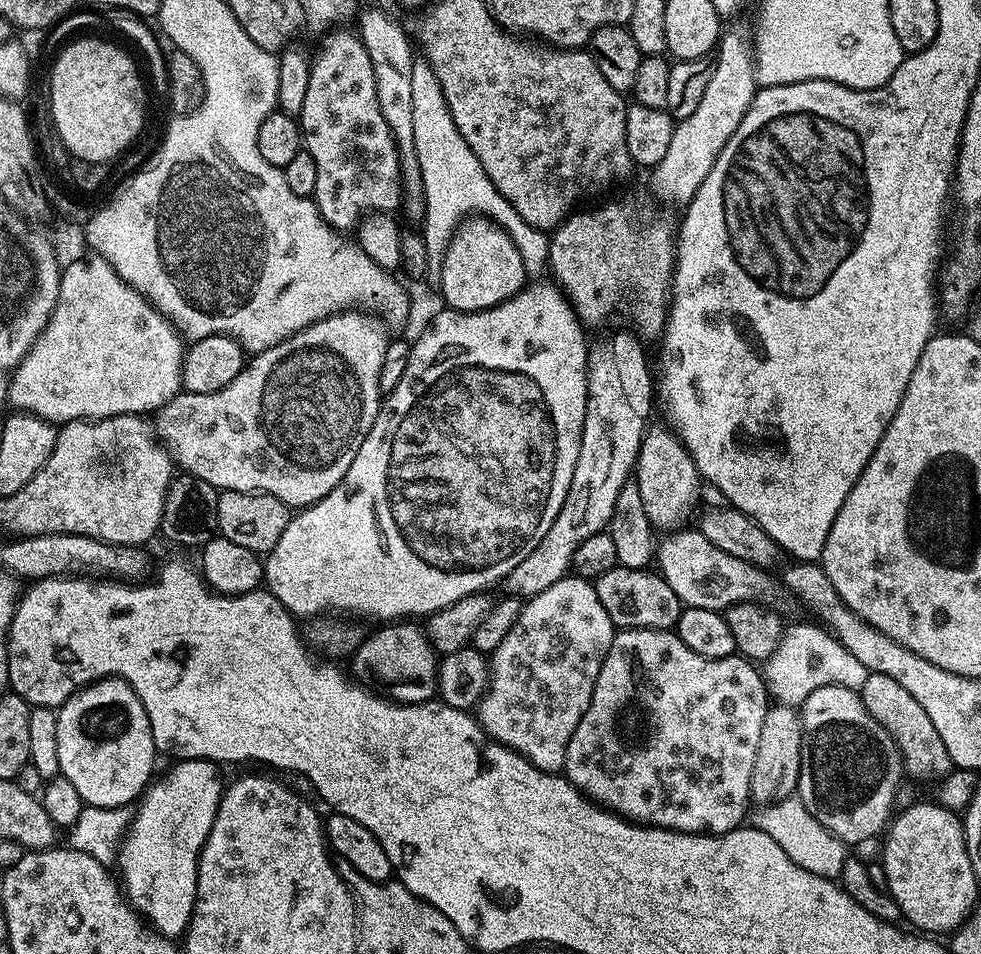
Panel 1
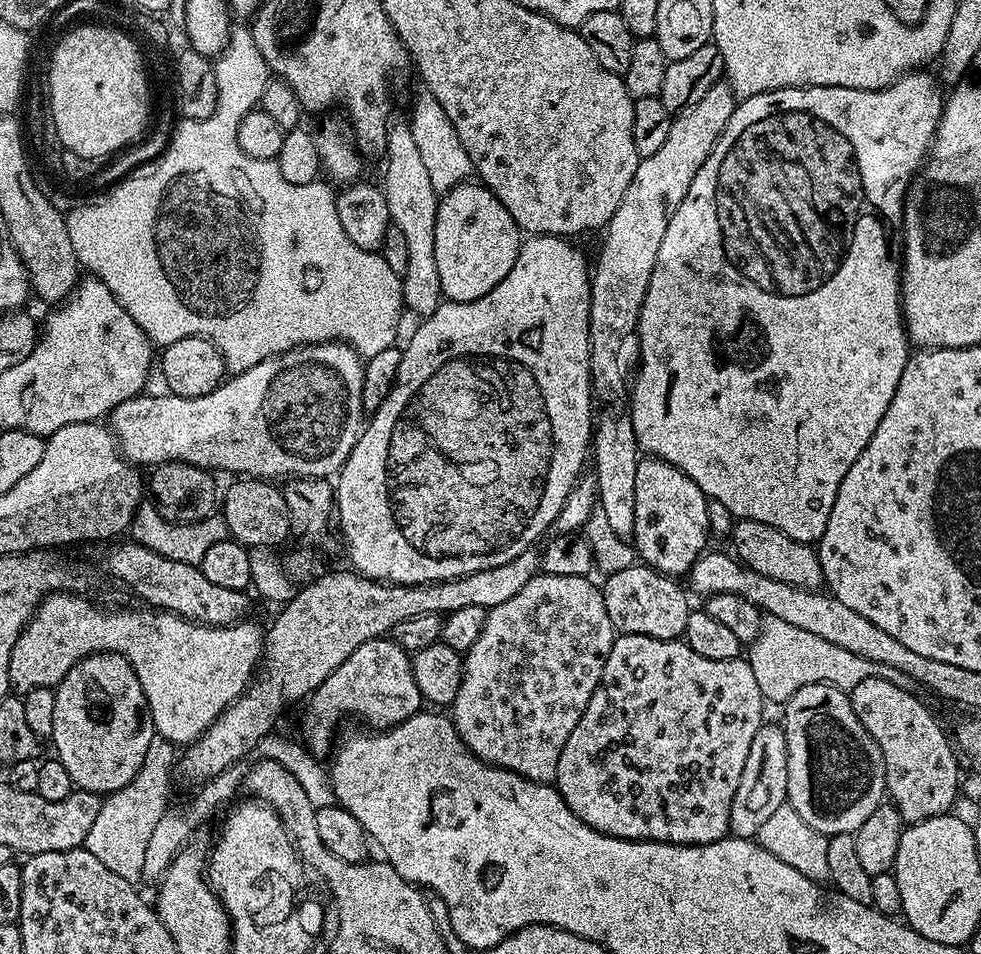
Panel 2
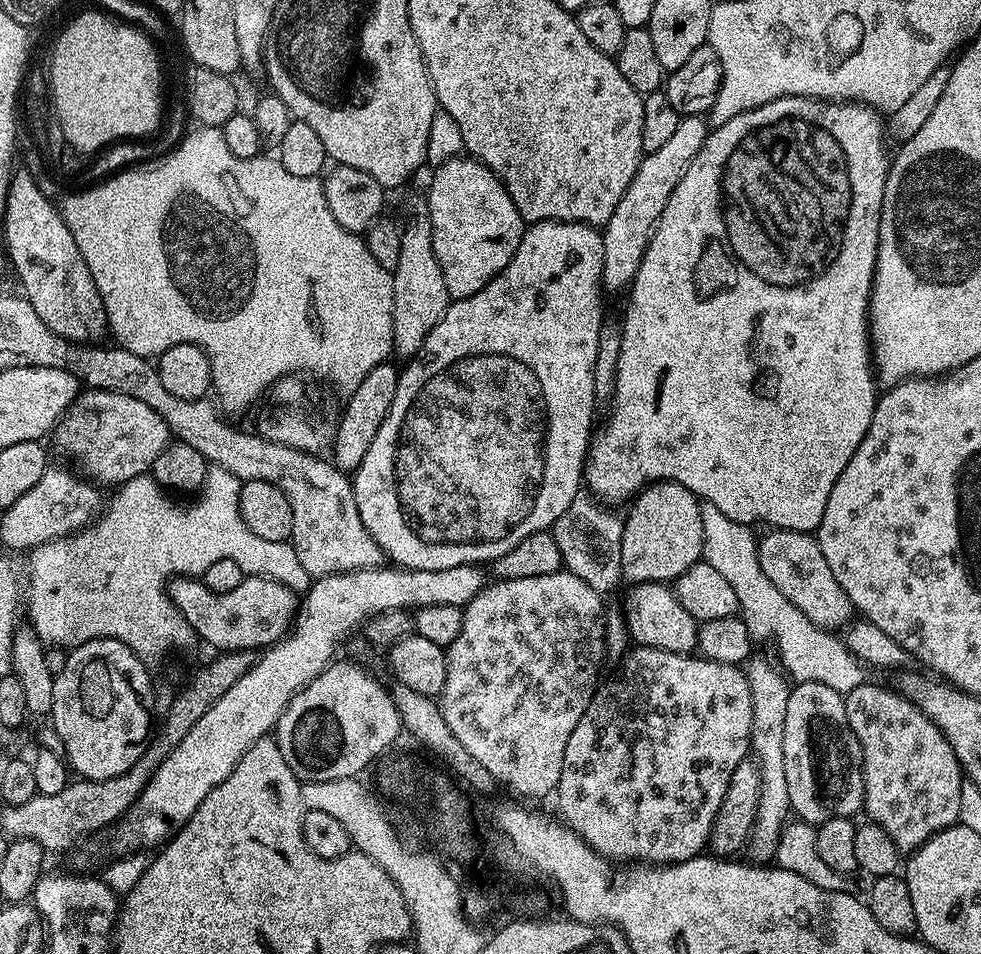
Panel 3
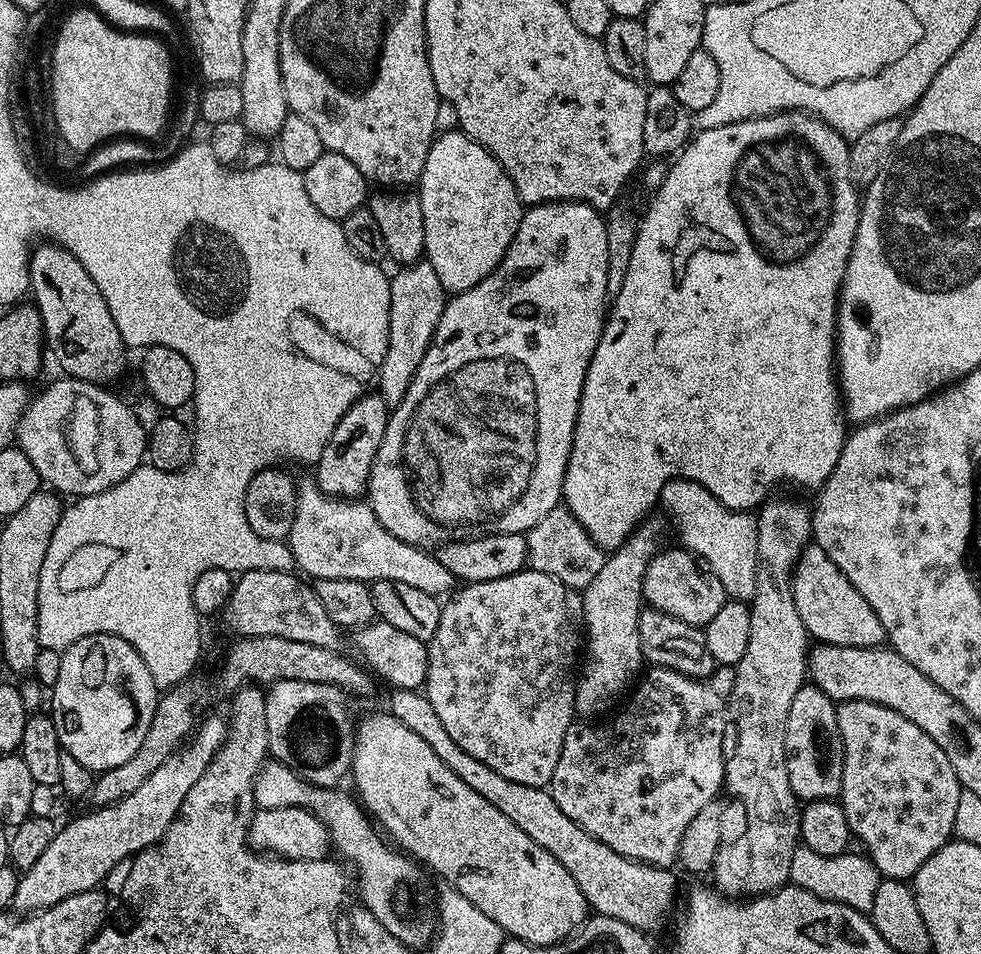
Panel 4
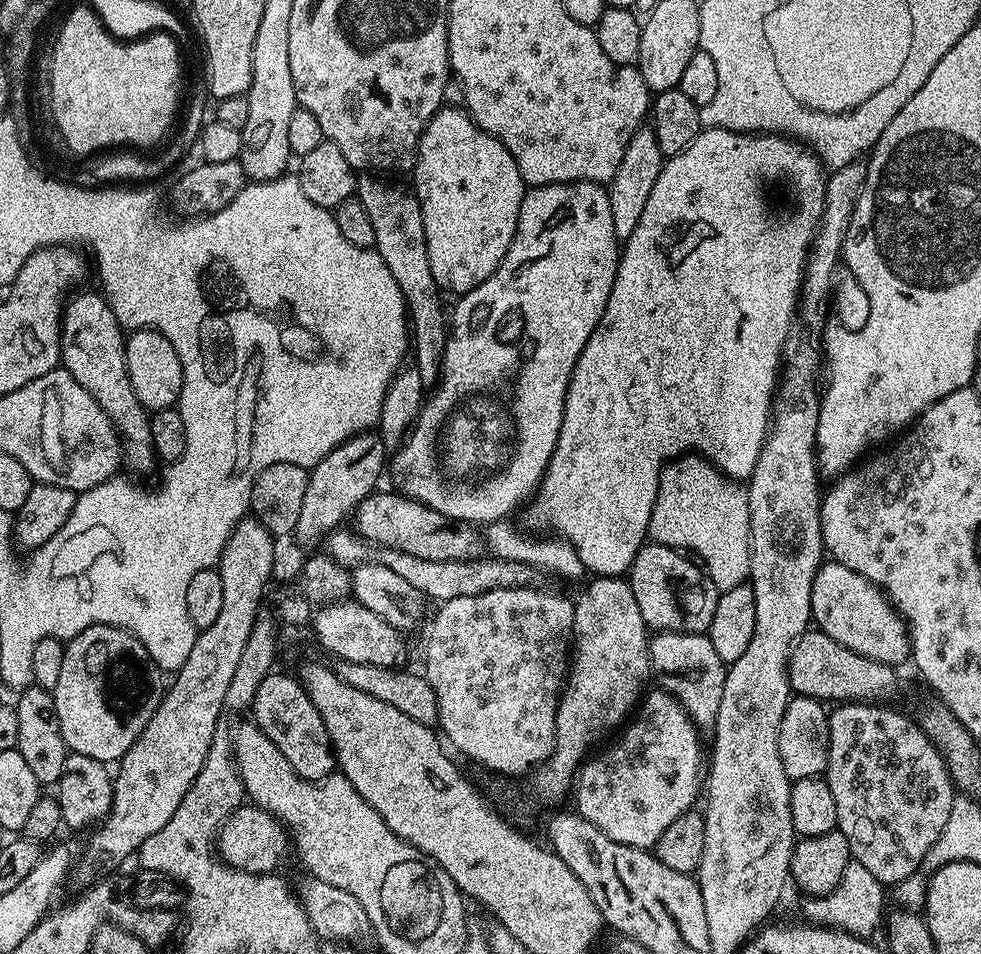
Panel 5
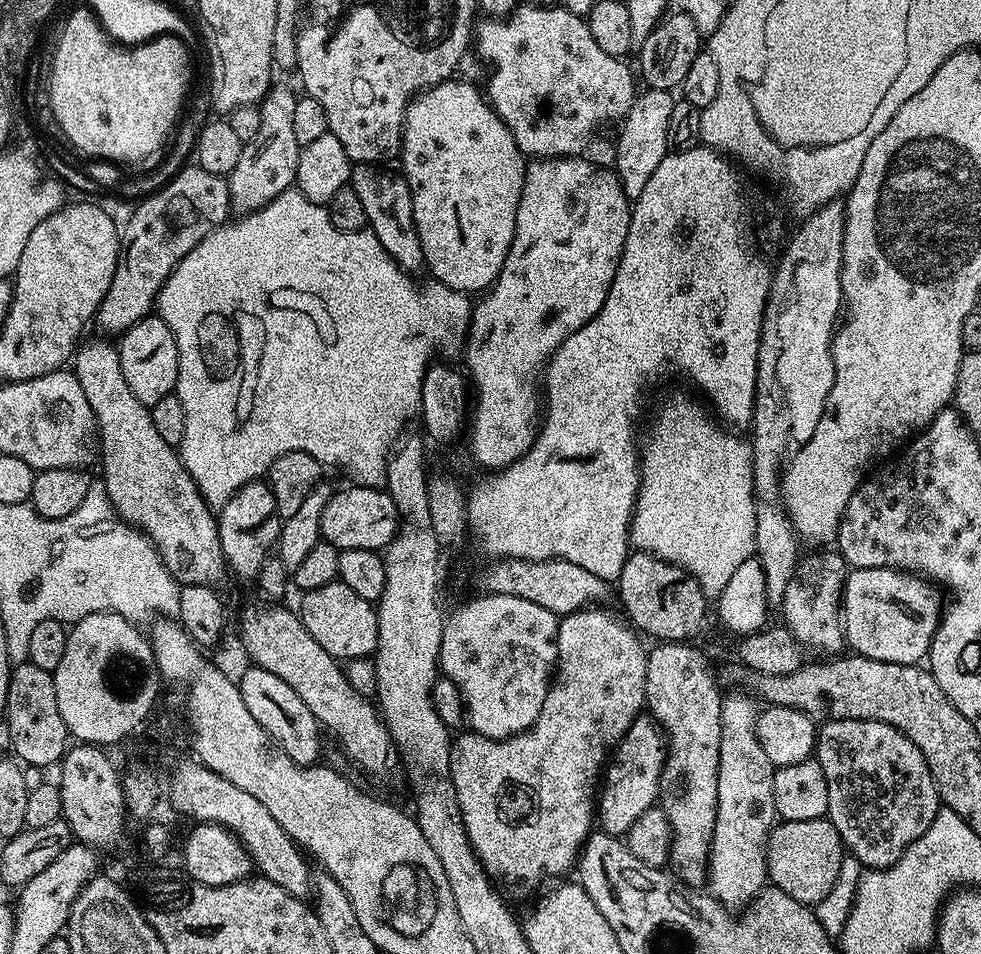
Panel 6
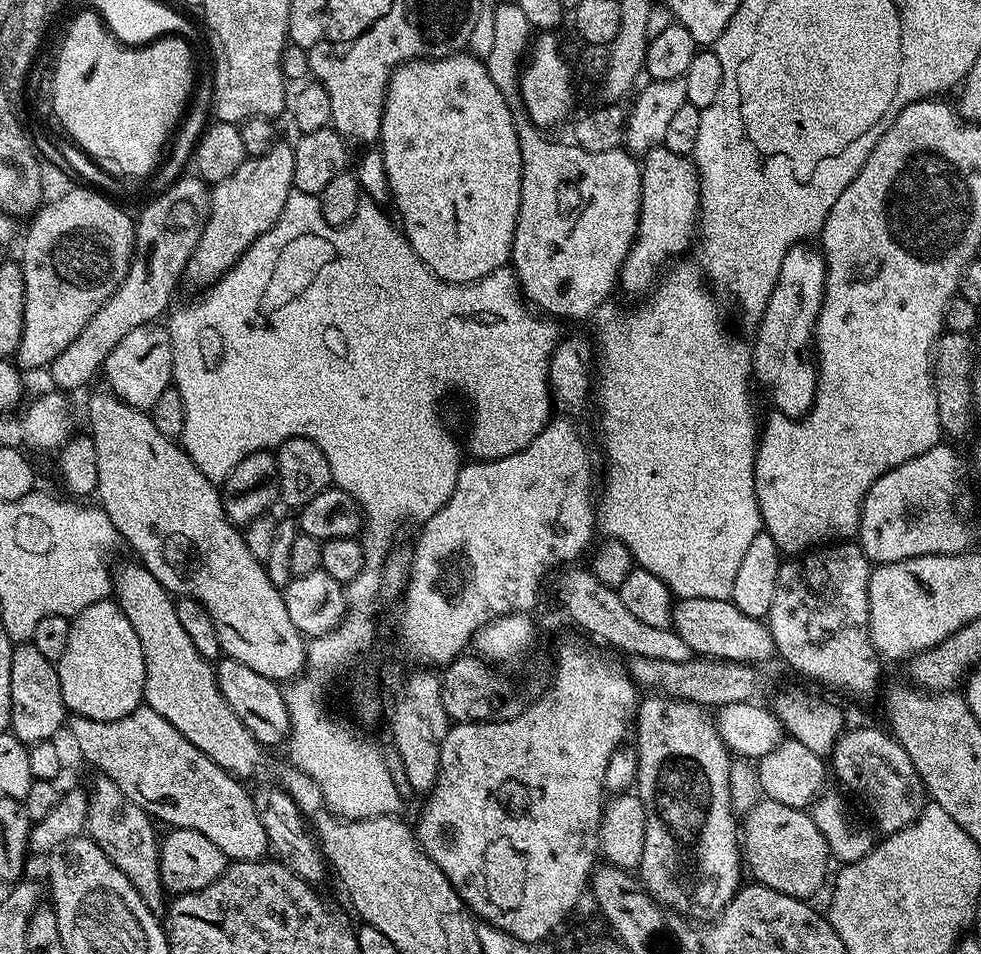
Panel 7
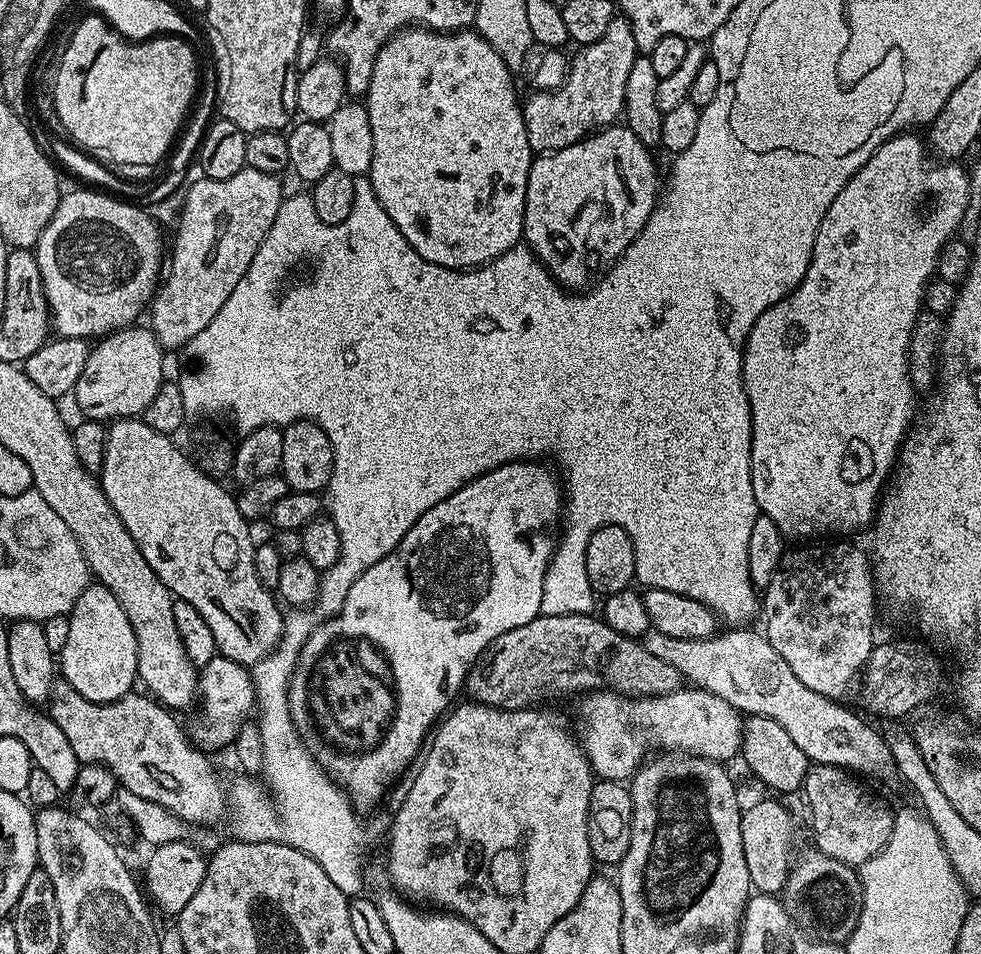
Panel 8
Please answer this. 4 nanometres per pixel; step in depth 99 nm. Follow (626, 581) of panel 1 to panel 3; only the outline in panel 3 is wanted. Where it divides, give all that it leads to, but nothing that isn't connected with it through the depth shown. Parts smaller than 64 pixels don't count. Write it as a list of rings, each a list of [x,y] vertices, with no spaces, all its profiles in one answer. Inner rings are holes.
[[[667,583],[634,584],[627,590],[628,597],[622,607],[624,627],[637,645],[685,654],[697,647],[698,621],[692,617],[690,610],[686,610],[686,606],[682,606],[682,602],[678,602],[675,591]]]

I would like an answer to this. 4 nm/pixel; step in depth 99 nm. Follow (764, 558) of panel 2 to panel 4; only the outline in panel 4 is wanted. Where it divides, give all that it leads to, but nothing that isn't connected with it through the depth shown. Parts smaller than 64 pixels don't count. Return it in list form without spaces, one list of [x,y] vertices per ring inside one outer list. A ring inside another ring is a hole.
[[[815,542],[809,543],[792,569],[792,593],[794,606],[798,606],[798,614],[802,617],[802,626],[806,626],[813,641],[859,648],[879,648],[885,643],[884,627],[870,602],[858,594],[850,578],[828,560]]]

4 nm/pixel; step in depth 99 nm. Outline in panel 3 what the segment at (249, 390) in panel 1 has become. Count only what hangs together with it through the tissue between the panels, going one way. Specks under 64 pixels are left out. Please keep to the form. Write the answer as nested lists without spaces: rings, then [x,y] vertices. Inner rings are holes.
[[[296,374],[283,376],[268,389],[266,400],[272,403],[272,408],[261,410],[260,417],[256,420],[255,431],[265,439],[278,442],[282,446],[313,454],[327,453],[336,441],[337,413],[320,408],[308,416],[308,388],[300,380],[303,379]],[[99,390],[81,391],[64,417],[56,423],[55,436],[57,446],[70,459],[80,463],[79,471],[100,486],[119,486],[130,478],[145,475],[154,458],[158,458],[170,442],[166,422],[162,422],[150,406],[126,394]]]

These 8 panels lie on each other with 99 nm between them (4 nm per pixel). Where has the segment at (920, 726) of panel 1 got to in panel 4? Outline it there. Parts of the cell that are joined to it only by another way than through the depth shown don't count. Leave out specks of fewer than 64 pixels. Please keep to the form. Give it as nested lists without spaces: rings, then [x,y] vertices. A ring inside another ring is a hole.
[[[842,700],[836,704],[838,730],[842,734],[844,761],[842,762],[842,786],[838,802],[844,808],[846,822],[853,837],[864,843],[863,851],[881,877],[889,880],[911,881],[916,871],[942,845],[953,839],[955,815],[961,792],[958,774],[950,766],[950,758],[942,754],[942,746],[923,730],[918,730],[910,718],[878,706],[878,702]]]

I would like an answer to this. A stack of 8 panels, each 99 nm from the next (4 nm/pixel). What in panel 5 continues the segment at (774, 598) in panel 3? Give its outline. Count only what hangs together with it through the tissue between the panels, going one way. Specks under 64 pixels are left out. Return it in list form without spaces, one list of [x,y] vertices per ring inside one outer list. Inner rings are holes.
[[[677,456],[660,469],[650,536],[657,544],[683,550],[695,557],[717,588],[737,588],[749,579],[748,489],[743,483],[719,472],[703,456]]]

